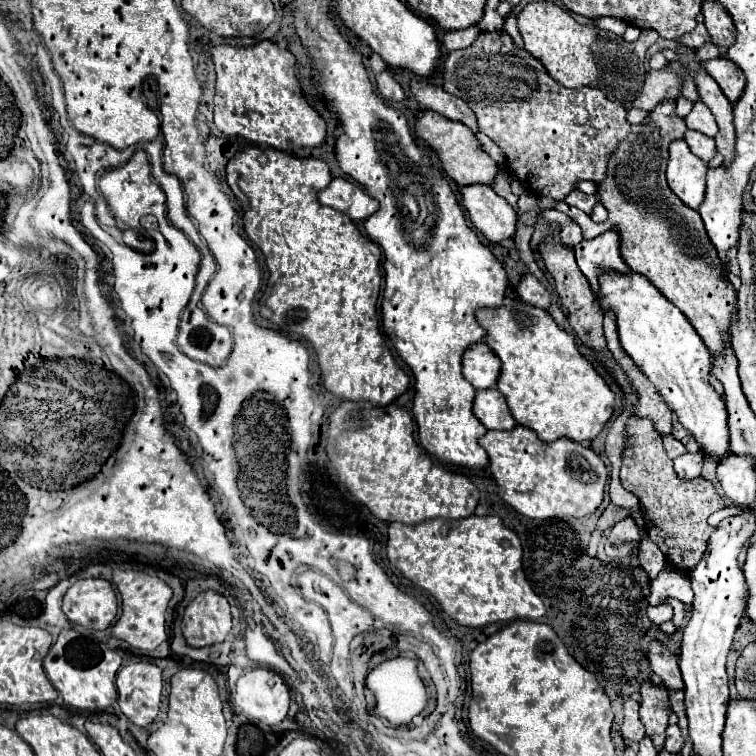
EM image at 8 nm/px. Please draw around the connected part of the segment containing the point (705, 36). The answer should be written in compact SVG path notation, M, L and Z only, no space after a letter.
M698 24L692 32L688 32L686 36L680 38L682 44L686 44L686 47L694 49L699 49L709 43L709 41L711 42L711 40L712 38L710 38L710 34L708 34L708 30L706 30L704 24Z

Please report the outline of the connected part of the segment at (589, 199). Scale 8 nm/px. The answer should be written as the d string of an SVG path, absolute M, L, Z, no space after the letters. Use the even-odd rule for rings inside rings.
M574 190L574 192L570 192L570 194L566 196L566 204L568 204L568 206L580 208L580 210L586 212L586 214L592 212L594 202L596 202L596 196L588 196L588 194L580 192L580 190Z

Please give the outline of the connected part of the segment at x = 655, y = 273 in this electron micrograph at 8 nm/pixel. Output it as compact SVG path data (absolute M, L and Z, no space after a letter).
M666 100L658 104L650 116L642 122L632 126L630 136L626 136L620 142L620 148L612 154L612 160L608 162L608 176L598 184L598 198L608 210L608 220L602 224L592 224L592 228L582 228L584 238L598 236L600 232L606 232L608 228L616 228L622 236L622 254L626 264L632 272L644 274L652 284L674 304L682 310L682 314L690 320L690 324L700 334L702 342L710 350L712 356L720 356L726 352L724 340L730 340L730 328L734 324L734 318L738 316L736 300L738 290L728 280L728 272L724 264L720 264L720 256L710 242L704 222L698 214L698 210L688 208L668 186L666 182L666 164L668 164L668 144L676 138L684 138L686 124L682 118L674 112L676 100Z

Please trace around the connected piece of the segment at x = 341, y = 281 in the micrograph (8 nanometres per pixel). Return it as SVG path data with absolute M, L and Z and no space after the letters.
M252 146L244 152L238 152L236 156L232 156L228 160L228 168L226 168L226 180L228 180L228 186L230 190L234 192L234 196L238 198L242 210L244 210L244 232L248 234L248 238L264 252L266 256L266 266L270 270L270 278L268 278L268 288L270 288L270 294L266 298L266 308L270 312L262 312L262 316L270 322L274 322L282 332L288 332L288 334L300 334L304 336L316 350L318 354L318 362L320 362L320 370L322 370L322 376L324 376L324 386L326 390L330 390L334 396L342 398L342 400L368 400L372 402L374 406L388 406L392 404L398 396L402 396L410 384L410 378L406 376L406 372L396 364L390 348L386 346L384 338L382 338L382 332L380 332L380 324L378 324L378 316L376 316L376 302L378 302L378 296L380 296L380 282L382 282L382 272L380 272L380 260L382 260L382 252L380 248L370 242L368 238L364 238L358 228L354 226L354 222L344 216L344 214L338 214L336 210L328 208L328 206L320 206L318 200L316 200L316 194L320 192L320 188L328 186L332 176L330 176L330 170L326 166L326 162L322 160L316 160L316 158L294 158L282 150L274 150L274 148L266 148L266 146Z

